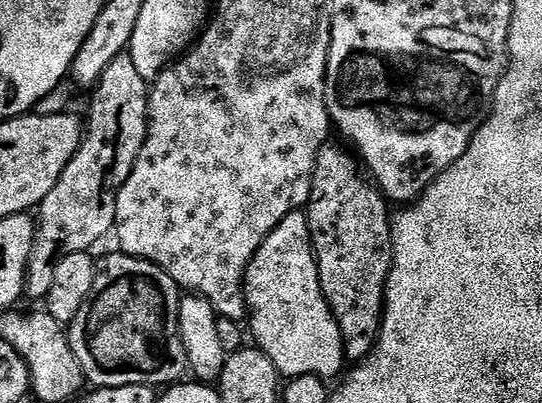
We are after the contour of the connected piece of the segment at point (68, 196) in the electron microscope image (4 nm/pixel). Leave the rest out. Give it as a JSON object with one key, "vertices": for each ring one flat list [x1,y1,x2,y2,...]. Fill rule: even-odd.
{"vertices":[[128,54,115,58,107,70,103,70,103,78,99,78,96,88,92,89,93,101,89,104,89,120,85,124,85,136,81,139,75,158,67,164,67,170,55,182,55,190,43,198,36,221,37,237,31,250,25,279,25,296,28,299,44,301,51,290,51,282,55,278,55,266,67,254,89,252,104,238,114,231,117,222,117,192,131,178,131,170,139,158,149,133,149,93,150,85,135,70,135,62]]}

